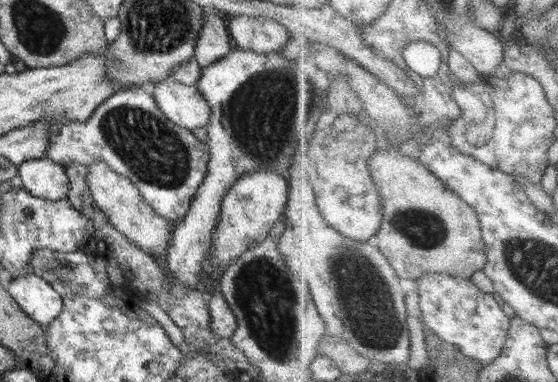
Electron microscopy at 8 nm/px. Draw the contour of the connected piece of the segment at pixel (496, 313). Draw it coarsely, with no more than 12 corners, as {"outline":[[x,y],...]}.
{"outline":[[442,273],[418,284],[426,325],[483,366],[513,318],[499,296]]}

